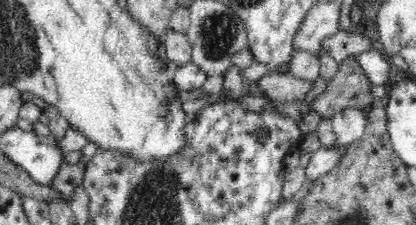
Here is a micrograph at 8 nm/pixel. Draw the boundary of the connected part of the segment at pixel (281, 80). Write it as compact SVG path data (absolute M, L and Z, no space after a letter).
M293 73L273 74L261 77L257 82L261 94L276 102L297 102L304 100L311 90L311 81L297 78Z

